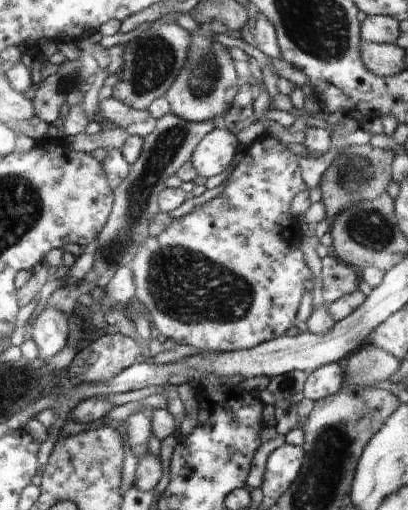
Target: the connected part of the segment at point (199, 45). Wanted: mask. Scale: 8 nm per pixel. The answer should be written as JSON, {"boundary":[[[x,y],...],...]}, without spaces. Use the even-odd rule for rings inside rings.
{"boundary":[[[207,26],[202,34],[192,34],[184,68],[164,94],[170,112],[189,122],[202,123],[213,121],[217,116],[226,116],[235,94],[239,92],[239,78],[229,48],[215,42],[209,33],[213,34]]]}

